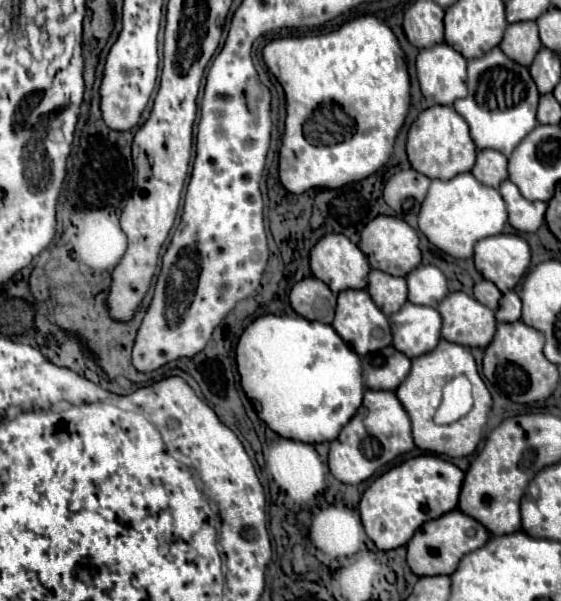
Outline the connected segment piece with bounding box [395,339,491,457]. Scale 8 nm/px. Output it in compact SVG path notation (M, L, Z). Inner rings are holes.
M441 339L439 345L431 351L425 353L423 357L415 357L411 361L411 371L407 375L407 379L397 387L397 397L401 401L401 405L405 407L407 415L411 417L411 425L413 425L413 439L415 445L423 451L431 451L431 453L439 453L439 455L447 455L447 457L467 457L475 451L481 435L483 435L483 427L487 423L487 415L491 411L491 393L485 387L483 379L479 377L475 359L471 355L471 351L463 345L451 343ZM457 375L465 375L471 383L473 383L473 397L475 397L475 405L469 411L469 415L465 415L463 419L451 423L451 425L435 425L433 423L433 415L435 409L441 403L441 389L447 381L451 381Z

